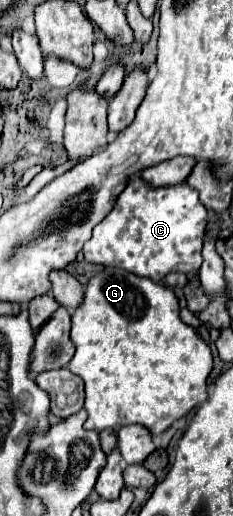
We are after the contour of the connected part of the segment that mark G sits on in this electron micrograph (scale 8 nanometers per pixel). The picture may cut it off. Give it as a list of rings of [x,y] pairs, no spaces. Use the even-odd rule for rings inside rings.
[[[102,267],[88,279],[84,301],[72,313],[70,339],[76,353],[68,363],[68,369],[80,375],[86,385],[86,429],[118,431],[118,427],[138,423],[150,429],[152,435],[158,435],[208,397],[206,379],[212,371],[210,347],[200,339],[194,327],[182,323],[178,297],[164,283],[118,271],[118,267]]]

